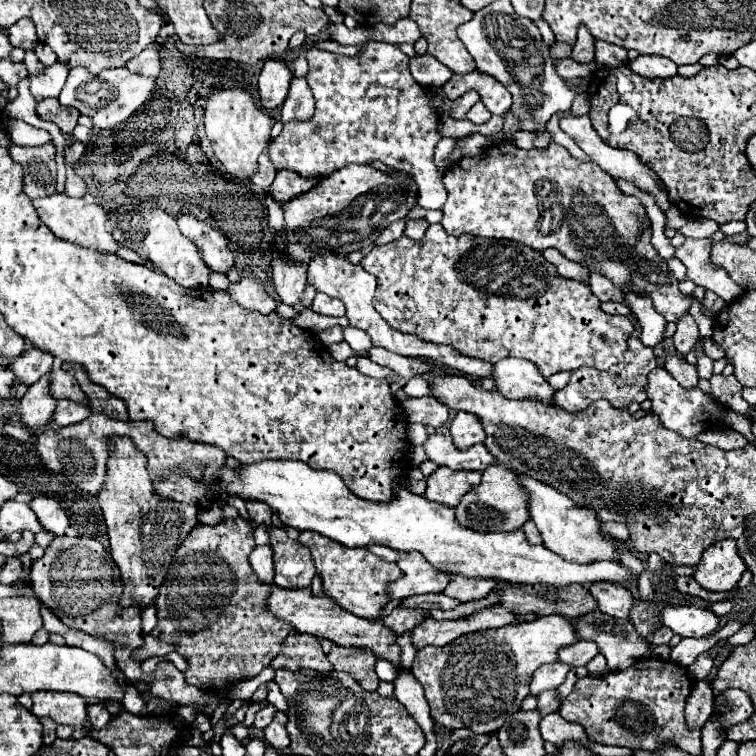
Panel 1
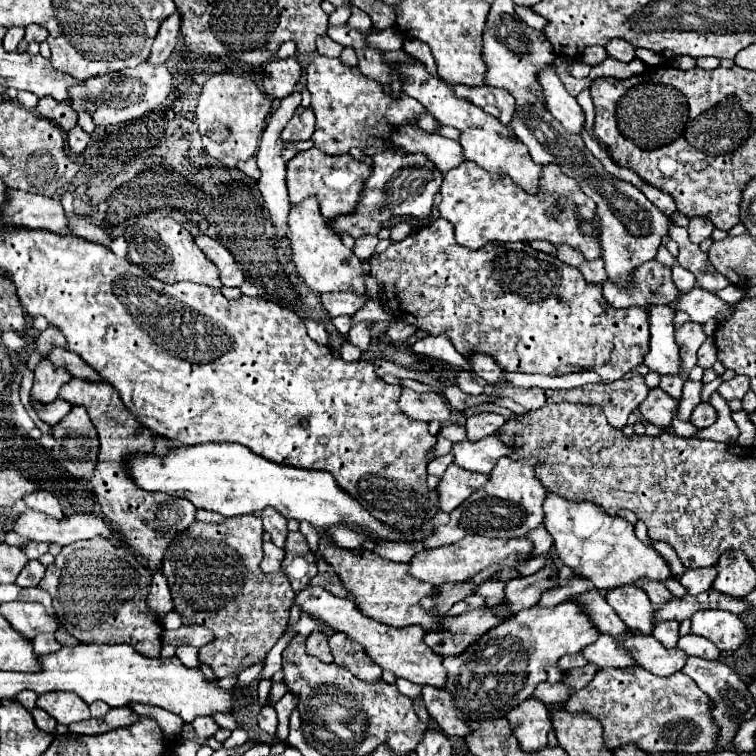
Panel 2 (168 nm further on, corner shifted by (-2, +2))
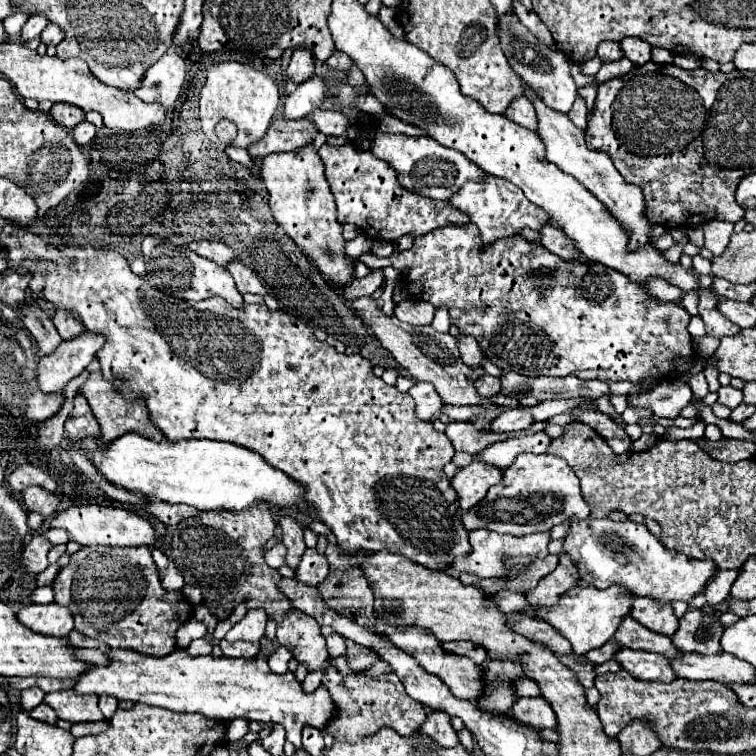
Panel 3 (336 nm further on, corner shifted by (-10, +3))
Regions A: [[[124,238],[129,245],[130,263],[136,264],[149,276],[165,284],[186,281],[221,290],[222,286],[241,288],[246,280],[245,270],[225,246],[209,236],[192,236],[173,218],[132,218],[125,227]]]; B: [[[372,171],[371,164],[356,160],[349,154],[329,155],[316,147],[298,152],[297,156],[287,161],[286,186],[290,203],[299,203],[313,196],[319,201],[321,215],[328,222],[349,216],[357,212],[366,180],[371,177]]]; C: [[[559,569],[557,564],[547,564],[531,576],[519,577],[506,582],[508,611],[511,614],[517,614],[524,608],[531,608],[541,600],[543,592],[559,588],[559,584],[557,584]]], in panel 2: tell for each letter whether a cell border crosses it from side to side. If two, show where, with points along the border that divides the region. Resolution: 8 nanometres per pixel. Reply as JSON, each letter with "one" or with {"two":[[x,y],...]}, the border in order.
{"A":{"two":[[194,237],[194,243],[218,270],[220,282],[223,285]]},"B":"one","C":"one"}

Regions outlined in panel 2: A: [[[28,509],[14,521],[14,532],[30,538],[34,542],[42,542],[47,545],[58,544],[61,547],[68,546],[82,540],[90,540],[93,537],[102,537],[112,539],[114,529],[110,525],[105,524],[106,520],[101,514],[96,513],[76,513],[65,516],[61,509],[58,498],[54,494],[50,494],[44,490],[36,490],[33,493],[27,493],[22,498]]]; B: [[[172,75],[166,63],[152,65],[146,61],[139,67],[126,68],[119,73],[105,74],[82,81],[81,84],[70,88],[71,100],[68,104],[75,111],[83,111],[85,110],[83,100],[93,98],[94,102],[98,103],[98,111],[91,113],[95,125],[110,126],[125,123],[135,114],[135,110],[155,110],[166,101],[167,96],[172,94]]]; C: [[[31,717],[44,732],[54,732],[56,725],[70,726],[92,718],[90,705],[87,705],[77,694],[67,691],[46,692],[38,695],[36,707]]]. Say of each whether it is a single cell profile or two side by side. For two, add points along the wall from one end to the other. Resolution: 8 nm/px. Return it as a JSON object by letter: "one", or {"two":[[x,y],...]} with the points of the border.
{"A":{"two":[[28,508],[42,511],[55,518],[64,515]]},"B":"one","C":{"two":[[36,707],[44,709],[57,722]]}}

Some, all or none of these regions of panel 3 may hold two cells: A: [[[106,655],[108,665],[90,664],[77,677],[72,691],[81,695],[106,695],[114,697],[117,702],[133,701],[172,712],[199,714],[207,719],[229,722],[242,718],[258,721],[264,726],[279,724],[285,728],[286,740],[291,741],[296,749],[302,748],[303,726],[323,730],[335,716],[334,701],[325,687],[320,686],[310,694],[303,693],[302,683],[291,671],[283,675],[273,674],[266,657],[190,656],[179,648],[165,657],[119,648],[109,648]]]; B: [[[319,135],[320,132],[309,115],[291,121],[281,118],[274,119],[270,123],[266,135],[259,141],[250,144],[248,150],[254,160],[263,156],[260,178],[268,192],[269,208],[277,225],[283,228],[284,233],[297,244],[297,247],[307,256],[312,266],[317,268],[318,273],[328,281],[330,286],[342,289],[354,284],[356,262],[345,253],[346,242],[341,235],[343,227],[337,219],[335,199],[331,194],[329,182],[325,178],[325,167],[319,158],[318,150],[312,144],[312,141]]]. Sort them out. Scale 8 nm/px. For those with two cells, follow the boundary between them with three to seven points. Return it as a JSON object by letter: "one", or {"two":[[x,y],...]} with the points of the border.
{"A":"one","B":{"two":[[311,144],[304,144],[299,148],[289,151],[270,152],[263,156]]}}

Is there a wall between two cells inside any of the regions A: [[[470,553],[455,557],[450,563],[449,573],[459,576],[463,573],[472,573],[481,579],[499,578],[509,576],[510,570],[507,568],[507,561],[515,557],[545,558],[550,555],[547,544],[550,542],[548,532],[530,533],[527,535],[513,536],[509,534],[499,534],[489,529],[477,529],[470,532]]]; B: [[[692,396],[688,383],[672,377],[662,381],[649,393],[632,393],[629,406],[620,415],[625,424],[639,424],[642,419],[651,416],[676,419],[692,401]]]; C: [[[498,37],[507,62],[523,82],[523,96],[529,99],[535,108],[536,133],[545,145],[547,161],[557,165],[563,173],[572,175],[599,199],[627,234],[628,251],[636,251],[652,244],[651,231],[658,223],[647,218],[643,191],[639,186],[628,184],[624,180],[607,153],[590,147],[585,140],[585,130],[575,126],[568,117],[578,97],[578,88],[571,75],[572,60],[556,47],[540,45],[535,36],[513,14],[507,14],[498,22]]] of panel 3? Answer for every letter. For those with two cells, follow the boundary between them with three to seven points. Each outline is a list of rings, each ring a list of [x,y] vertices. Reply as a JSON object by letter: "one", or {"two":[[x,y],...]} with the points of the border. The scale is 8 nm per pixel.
{"A":"one","B":{"two":[[629,406],[648,406],[654,415]]},"C":{"two":[[523,83],[527,84],[549,107],[555,111],[567,114]]}}

